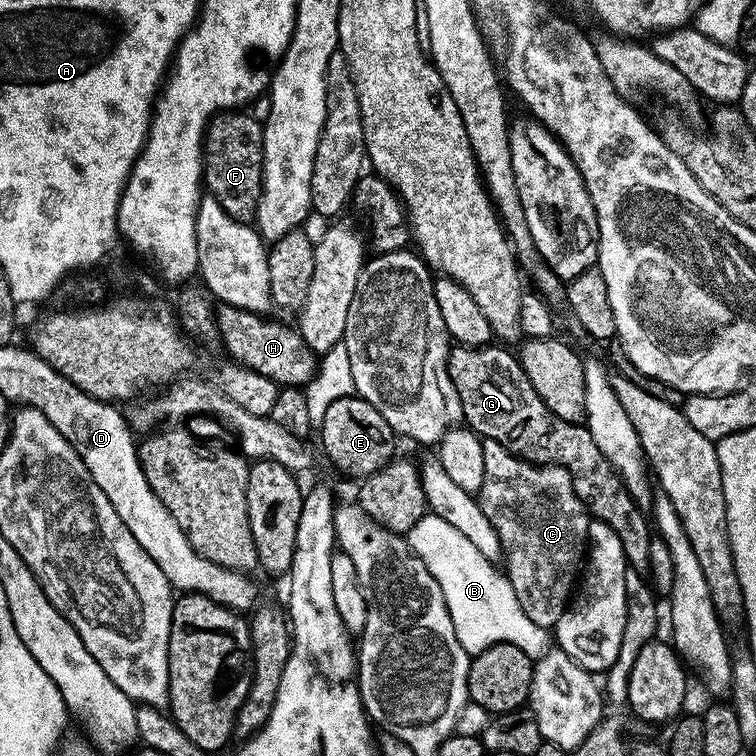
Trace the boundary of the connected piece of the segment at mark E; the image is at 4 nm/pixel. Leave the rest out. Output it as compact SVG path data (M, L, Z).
M355 394L338 398L327 408L326 418L322 418L318 432L320 444L329 460L342 471L357 478L372 476L397 455L398 437L392 431L390 422L386 422L386 418L382 418L382 414L378 414L378 410L370 406L370 402Z

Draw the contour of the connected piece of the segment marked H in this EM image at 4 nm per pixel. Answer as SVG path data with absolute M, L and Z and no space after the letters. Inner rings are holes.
M229 304L216 309L216 322L220 326L220 344L232 355L231 359L242 368L252 368L258 374L270 378L278 386L298 388L311 382L316 376L318 354L306 346L302 334L295 327L267 320L267 315L247 312Z

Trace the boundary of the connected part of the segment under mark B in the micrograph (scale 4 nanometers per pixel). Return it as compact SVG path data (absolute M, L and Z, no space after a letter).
M425 514L407 532L406 539L414 554L426 562L426 570L434 574L434 582L442 586L442 598L446 598L446 610L450 610L454 622L454 634L458 634L458 642L462 642L469 657L495 644L513 644L522 654L533 658L544 655L546 629L534 626L534 622L526 618L526 610L518 606L514 586L510 586L507 575L479 553L478 546L474 546L466 534L454 530L454 526L442 522L442 518Z

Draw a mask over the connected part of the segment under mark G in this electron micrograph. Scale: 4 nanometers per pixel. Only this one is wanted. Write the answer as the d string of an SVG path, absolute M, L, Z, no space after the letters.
M456 346L449 351L448 369L462 402L463 423L484 440L498 442L519 460L558 464L566 469L589 517L606 522L606 526L618 534L629 568L647 573L654 532L645 509L639 508L619 474L606 462L602 450L594 446L594 438L590 438L587 427L566 422L550 411L546 402L538 398L534 386L530 386L530 378L526 378L519 359L507 351L511 352L504 346Z

